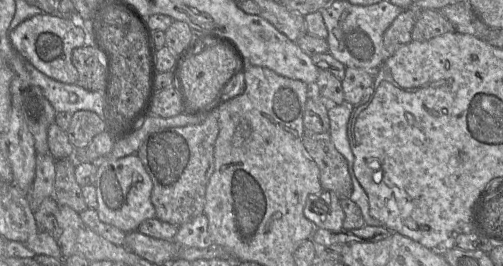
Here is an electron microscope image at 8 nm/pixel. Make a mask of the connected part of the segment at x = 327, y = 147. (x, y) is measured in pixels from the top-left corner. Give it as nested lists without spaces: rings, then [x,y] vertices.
[[[305,130],[302,143],[319,168],[323,191],[334,193],[339,198],[350,198],[353,185],[348,163],[334,146],[329,133]]]

